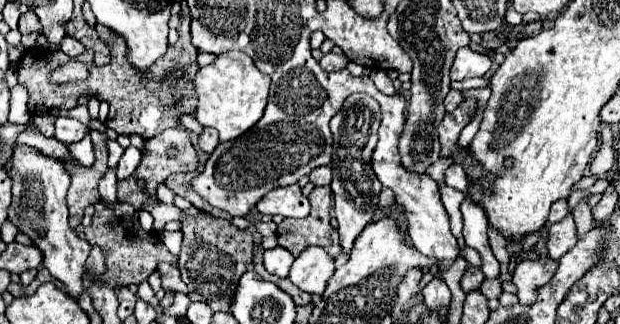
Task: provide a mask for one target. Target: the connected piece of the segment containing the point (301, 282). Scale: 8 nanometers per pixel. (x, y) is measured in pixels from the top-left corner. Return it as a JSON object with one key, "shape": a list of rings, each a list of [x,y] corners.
{"shape":[[[309,246],[295,258],[289,280],[307,294],[323,294],[333,272],[333,258],[323,248]]]}

